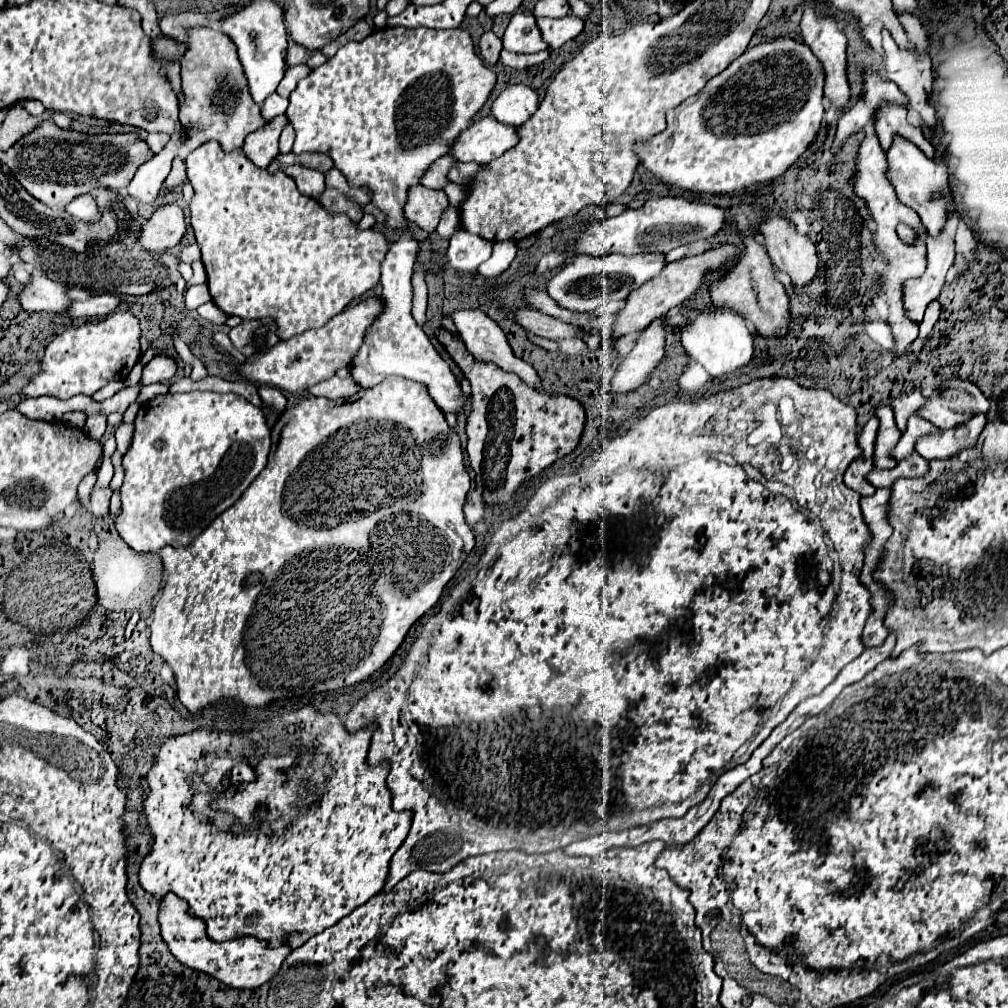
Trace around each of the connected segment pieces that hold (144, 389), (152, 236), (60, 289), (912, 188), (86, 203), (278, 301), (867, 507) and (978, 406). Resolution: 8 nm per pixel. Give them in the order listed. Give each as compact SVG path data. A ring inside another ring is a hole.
M154 383L148 386L142 386L137 398L137 402L140 405L145 404L145 402L148 402L159 395L166 394L168 390L168 386L162 383Z
M177 204L161 206L143 226L139 242L147 250L163 252L175 248L187 234L187 220Z
M33 272L31 284L23 286L19 294L19 302L27 312L67 312L71 300L67 296L67 288L59 282L45 278L45 274Z
M899 136L893 140L893 146L887 152L887 162L889 162L889 180L893 182L899 200L911 206L921 216L929 234L937 234L937 230L945 226L945 198L933 198L933 194L951 192L947 182L947 166L929 160L915 144Z
M91 194L77 196L73 202L65 206L65 210L83 222L97 222L97 218L101 218L101 210Z
M219 142L201 144L185 158L185 164L195 190L189 204L191 226L201 246L207 286L213 302L227 316L241 316L243 320L271 316L279 326L279 338L285 340L325 326L353 298L379 282L379 266L389 250L383 232L357 230L357 224L349 222L345 214L329 216L317 200L301 194L285 172L271 174L249 162L241 150L223 152Z
M879 488L873 496L861 498L861 510L873 534L873 542L877 542L877 546L881 546L883 552L885 552L885 542L893 534L893 526L889 522L891 494L893 494L891 488Z
M945 380L941 394L929 398L929 402L919 410L919 414L931 420L939 428L953 428L965 422L969 414L987 414L989 398L973 384L965 380Z

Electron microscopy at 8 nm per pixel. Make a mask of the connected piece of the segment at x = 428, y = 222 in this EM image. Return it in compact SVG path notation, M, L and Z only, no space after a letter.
M421 184L409 188L405 214L409 216L409 222L417 224L421 230L433 232L447 208L449 198L443 190L429 190Z

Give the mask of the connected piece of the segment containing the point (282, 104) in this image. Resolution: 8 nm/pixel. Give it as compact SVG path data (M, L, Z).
M276 92L271 94L263 104L263 118L275 118L276 116L285 114L287 110L287 100L281 98Z

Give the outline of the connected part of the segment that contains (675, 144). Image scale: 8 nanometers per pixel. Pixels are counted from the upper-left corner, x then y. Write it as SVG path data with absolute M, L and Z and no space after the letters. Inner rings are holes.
M775 38L771 42L757 44L757 46L749 48L749 50L745 50L735 62L731 62L725 68L725 72L721 72L719 76L711 78L709 84L701 92L697 92L695 96L691 96L683 104L679 104L675 110L671 110L669 112L669 120L667 120L667 128L661 134L655 134L647 142L637 142L637 158L643 164L643 168L649 170L661 182L677 186L677 188L687 190L687 192L695 192L695 194L703 194L703 192L709 192L709 194L731 194L731 192L747 190L747 188L757 186L757 184L773 184L777 178L781 178L791 168L791 164L797 162L797 158L815 140L815 136L817 136L817 132L821 128L823 112L825 112L823 104L821 104L821 100L823 100L823 86L825 86L823 66L817 60L817 56L809 50L809 46L799 44L795 38Z

